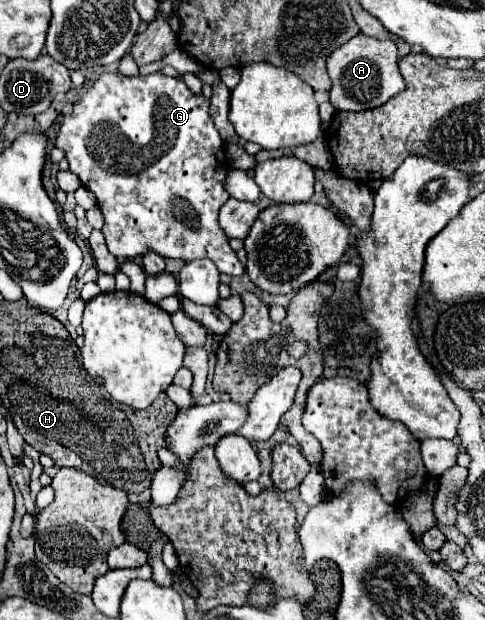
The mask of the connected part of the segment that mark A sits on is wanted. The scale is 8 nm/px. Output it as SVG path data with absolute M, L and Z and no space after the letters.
M358 33L328 57L328 75L332 79L330 103L338 111L366 111L384 105L388 99L406 89L398 71L398 49L392 39L368 37Z

